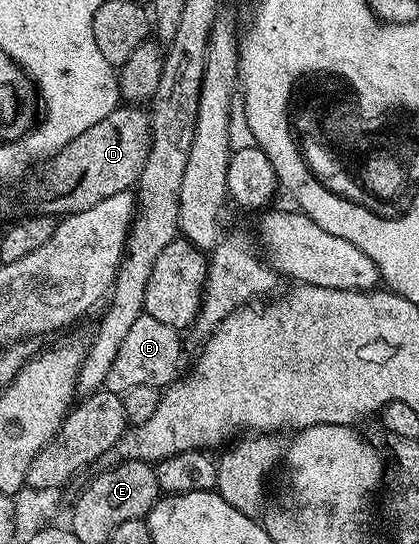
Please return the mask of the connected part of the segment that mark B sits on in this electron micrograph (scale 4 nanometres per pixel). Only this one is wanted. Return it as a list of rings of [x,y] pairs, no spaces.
[[[142,313],[128,328],[128,336],[124,336],[124,342],[120,344],[115,359],[112,360],[112,368],[108,368],[105,389],[114,394],[121,394],[123,390],[133,386],[165,388],[171,385],[179,377],[178,365],[182,362],[182,344],[178,338],[179,331]]]

